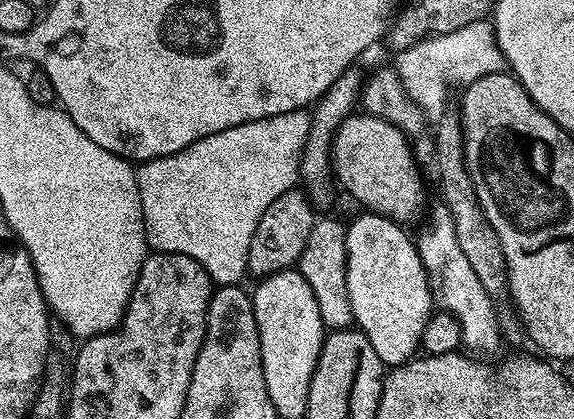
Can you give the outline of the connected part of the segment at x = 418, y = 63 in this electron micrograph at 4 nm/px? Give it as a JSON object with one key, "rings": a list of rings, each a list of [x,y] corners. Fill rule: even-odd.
{"rings":[[[482,20],[471,26],[464,26],[450,34],[434,34],[411,48],[396,51],[395,69],[407,96],[421,109],[426,123],[436,124],[447,112],[445,106],[449,102],[449,85],[457,85],[465,70],[461,67],[461,37],[473,38],[473,78],[481,78],[484,74],[500,74],[506,69],[505,57],[497,43],[492,21]]]}

